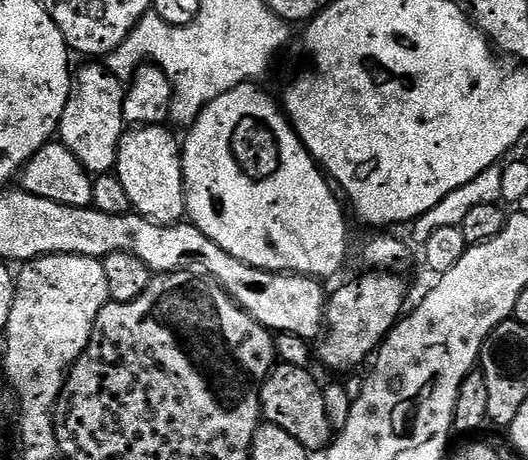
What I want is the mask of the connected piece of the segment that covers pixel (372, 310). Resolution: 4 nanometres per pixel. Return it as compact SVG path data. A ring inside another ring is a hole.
M370 272L360 281L341 286L327 298L325 332L318 342L319 349L317 345L317 357L331 369L355 369L367 356L370 358L404 312L403 300L407 297L407 285L398 277L398 272Z

